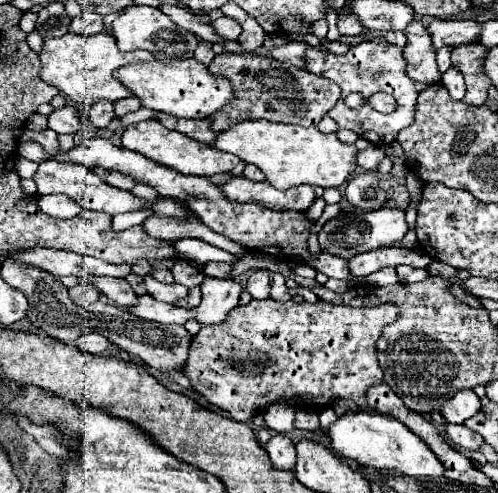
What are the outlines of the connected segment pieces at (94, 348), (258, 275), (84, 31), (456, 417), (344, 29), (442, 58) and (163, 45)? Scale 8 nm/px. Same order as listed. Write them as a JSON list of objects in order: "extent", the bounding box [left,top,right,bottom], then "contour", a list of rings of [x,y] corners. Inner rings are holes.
[{"extent":[76,333,110,353],"contour":[[[86,333],[76,339],[76,345],[86,353],[102,353],[110,345],[110,341],[98,333]]]},{"extent":[246,271,270,299],"contour":[[[254,271],[248,279],[246,289],[254,299],[266,299],[270,293],[270,275],[266,271]]]},{"extent":[70,11,104,35],"contour":[[[82,11],[82,15],[78,15],[72,25],[70,31],[80,33],[80,35],[94,35],[94,33],[102,33],[104,25],[102,25],[102,15],[92,13],[92,11]]]},{"extent":[440,389,480,423],"contour":[[[464,389],[458,391],[454,397],[450,397],[446,403],[440,405],[440,413],[448,423],[464,423],[470,419],[470,415],[476,415],[480,411],[480,399],[474,391]]]},{"extent":[338,7,366,35],"contour":[[[346,7],[338,19],[338,29],[340,29],[340,35],[364,35],[366,33],[366,29],[358,23],[358,19],[354,19],[354,15],[346,11]]]},{"extent":[438,47,450,75],"contour":[[[442,47],[442,49],[438,49],[438,73],[440,75],[444,75],[446,71],[448,71],[448,67],[450,67],[450,47]]]},{"extent":[112,5,198,63],"contour":[[[140,5],[128,7],[124,13],[120,13],[114,19],[112,35],[116,37],[116,43],[118,43],[120,51],[144,49],[144,51],[150,51],[158,61],[164,61],[164,63],[190,59],[194,55],[194,49],[198,47],[198,37],[196,35],[192,35],[190,31],[172,23],[172,19],[168,15],[164,15],[162,11],[158,11],[154,7],[140,7]]]}]

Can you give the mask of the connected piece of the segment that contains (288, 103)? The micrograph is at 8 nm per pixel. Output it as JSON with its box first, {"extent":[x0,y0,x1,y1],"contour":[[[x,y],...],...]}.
{"extent":[166,53,340,143],"contour":[[[222,53],[222,55],[216,55],[214,61],[208,65],[210,73],[212,75],[222,75],[224,79],[230,81],[232,89],[234,89],[234,97],[228,105],[224,105],[222,109],[218,109],[214,115],[208,115],[204,119],[196,119],[196,121],[174,121],[172,125],[166,125],[166,127],[172,127],[174,131],[180,131],[196,141],[202,141],[202,143],[212,143],[212,139],[224,131],[224,127],[230,127],[234,123],[240,123],[244,119],[268,119],[268,121],[276,121],[276,123],[292,123],[292,125],[318,125],[320,119],[336,105],[336,101],[340,99],[340,87],[326,79],[326,77],[320,77],[320,75],[314,75],[306,69],[298,69],[298,67],[290,67],[282,61],[276,61],[276,59],[270,59],[270,57],[256,57],[256,55],[234,55],[234,53]]]}

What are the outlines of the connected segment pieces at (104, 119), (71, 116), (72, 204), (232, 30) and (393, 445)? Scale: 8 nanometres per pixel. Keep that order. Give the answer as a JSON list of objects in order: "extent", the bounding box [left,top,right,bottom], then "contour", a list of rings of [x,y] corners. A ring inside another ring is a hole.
[{"extent":[88,101,114,127],"contour":[[[110,101],[92,103],[88,109],[88,119],[94,127],[106,127],[114,119],[114,107]]]},{"extent":[48,105,86,135],"contour":[[[66,105],[66,107],[58,109],[58,111],[54,111],[52,115],[48,115],[48,127],[52,131],[56,131],[58,135],[62,135],[62,133],[76,135],[80,131],[86,131],[84,123],[78,117],[78,111],[74,107],[70,107],[70,105]]]},{"extent":[38,195,76,219],"contour":[[[44,195],[38,197],[38,205],[42,211],[46,211],[52,217],[70,219],[76,215],[76,201],[68,195]]]},{"extent":[210,16,242,39],"contour":[[[222,16],[210,24],[220,37],[226,37],[226,39],[238,39],[242,33],[240,23],[236,19],[230,19],[230,17]]]},{"extent":[328,411,442,477],"contour":[[[348,411],[338,417],[328,427],[328,437],[332,441],[332,449],[346,459],[354,459],[356,463],[380,471],[390,471],[394,475],[410,475],[410,477],[442,477],[442,463],[430,451],[430,447],[416,437],[404,423],[394,417],[380,415],[374,411]]]}]

